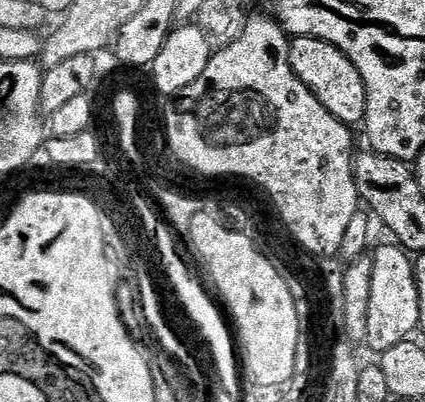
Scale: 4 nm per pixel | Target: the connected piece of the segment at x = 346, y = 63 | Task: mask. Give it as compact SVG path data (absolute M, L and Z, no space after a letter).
M297 36L291 40L289 58L299 81L308 88L342 124L362 125L367 119L365 82L353 62L337 46L312 36Z

